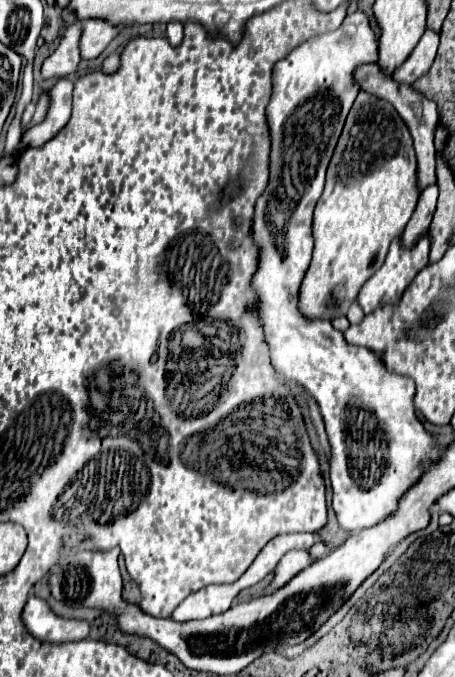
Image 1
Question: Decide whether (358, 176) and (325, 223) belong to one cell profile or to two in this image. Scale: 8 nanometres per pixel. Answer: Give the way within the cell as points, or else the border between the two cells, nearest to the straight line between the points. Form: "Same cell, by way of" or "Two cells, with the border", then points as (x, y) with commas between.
Same cell, by way of (348, 210), (324, 221)

